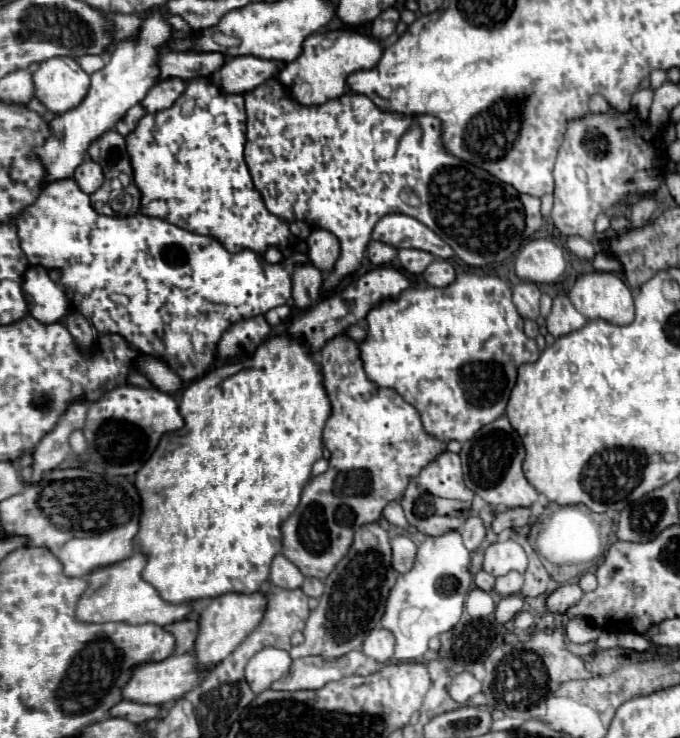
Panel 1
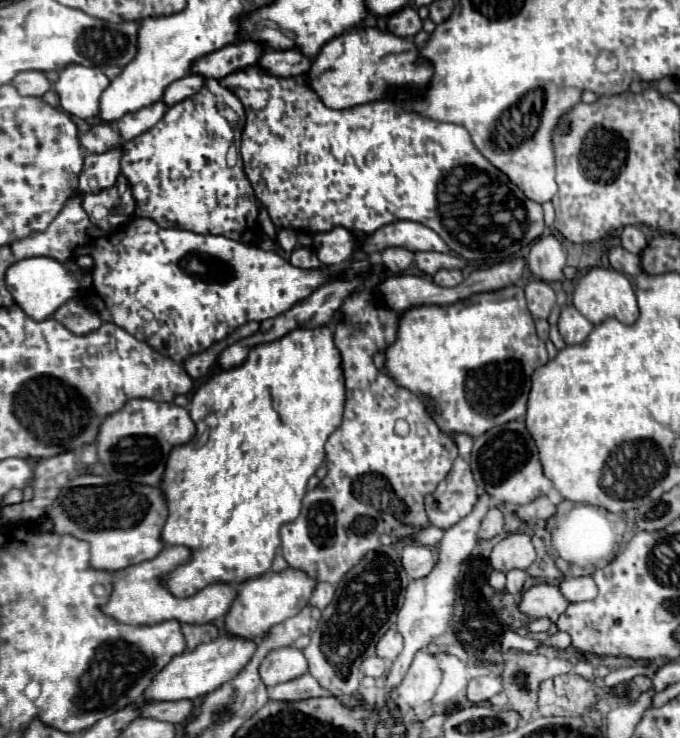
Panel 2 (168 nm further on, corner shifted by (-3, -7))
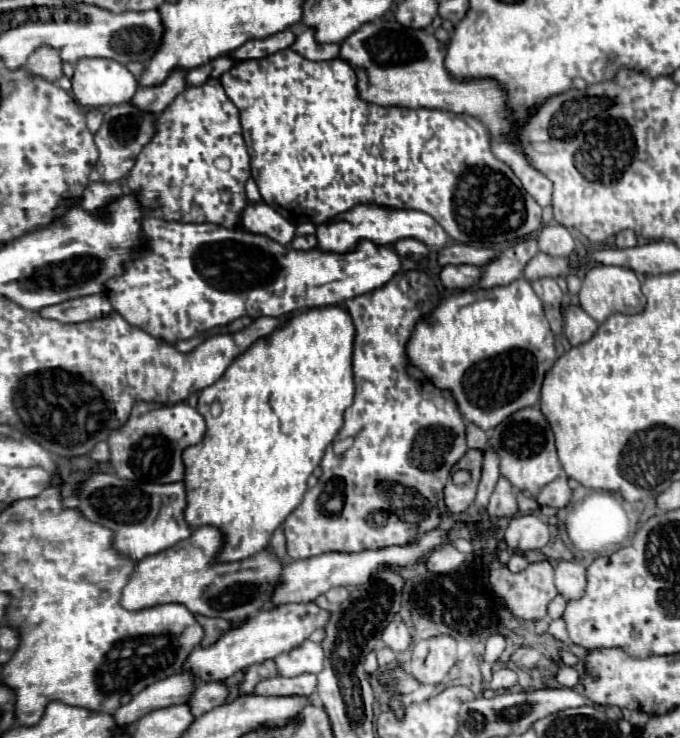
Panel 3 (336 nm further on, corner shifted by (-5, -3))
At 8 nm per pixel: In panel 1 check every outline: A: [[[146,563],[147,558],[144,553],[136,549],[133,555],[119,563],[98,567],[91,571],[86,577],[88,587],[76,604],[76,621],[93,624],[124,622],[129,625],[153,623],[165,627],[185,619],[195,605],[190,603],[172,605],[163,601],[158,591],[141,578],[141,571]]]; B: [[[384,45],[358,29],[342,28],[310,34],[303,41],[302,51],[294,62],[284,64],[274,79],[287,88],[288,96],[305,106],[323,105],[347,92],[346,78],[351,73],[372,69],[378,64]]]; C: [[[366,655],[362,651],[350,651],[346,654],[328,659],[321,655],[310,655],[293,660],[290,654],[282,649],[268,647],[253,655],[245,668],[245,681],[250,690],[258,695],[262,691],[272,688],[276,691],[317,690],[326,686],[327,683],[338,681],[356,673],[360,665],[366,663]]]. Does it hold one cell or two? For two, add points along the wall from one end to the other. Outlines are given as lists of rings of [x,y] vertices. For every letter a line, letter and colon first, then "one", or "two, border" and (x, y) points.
A: one
B: one
C: two, border (292, 659), (286, 673), (278, 678), (271, 687)

